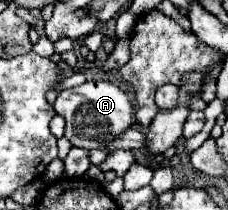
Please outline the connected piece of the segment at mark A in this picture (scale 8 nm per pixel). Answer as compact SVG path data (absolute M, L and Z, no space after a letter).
M86 81L78 87L60 91L54 101L54 109L66 119L66 139L74 147L82 149L106 149L114 137L136 123L132 97L108 81Z

